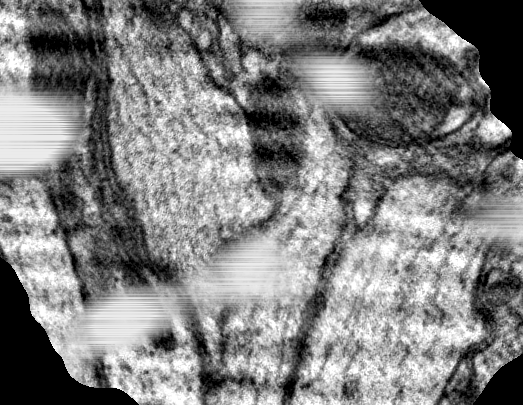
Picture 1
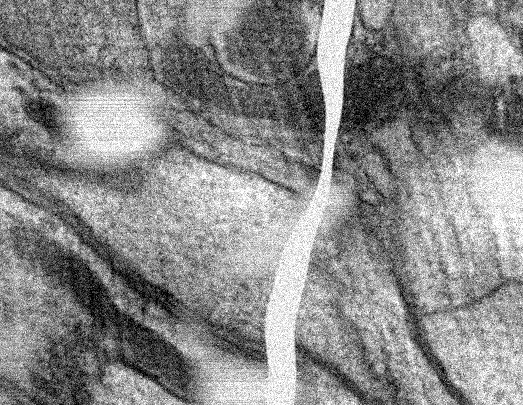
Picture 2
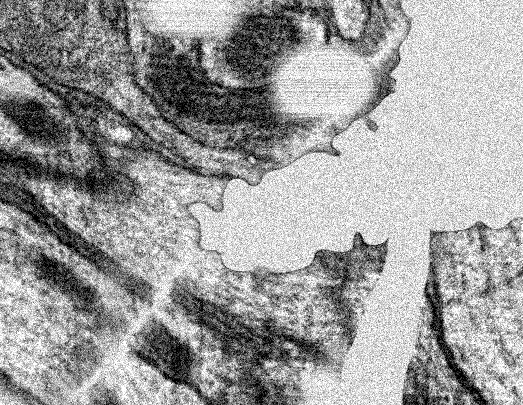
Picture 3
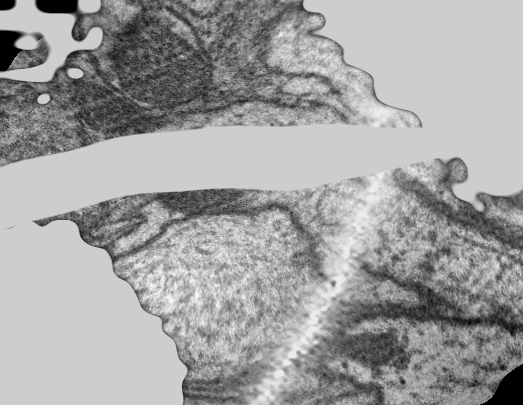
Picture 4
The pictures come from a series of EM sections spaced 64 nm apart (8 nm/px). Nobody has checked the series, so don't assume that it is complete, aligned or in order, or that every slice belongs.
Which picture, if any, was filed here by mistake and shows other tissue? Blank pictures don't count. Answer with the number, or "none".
none

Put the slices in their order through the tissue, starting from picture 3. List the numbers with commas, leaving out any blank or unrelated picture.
3, 2, 4, 1

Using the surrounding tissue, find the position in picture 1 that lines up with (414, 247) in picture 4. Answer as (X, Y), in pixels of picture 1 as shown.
(256, 366)

